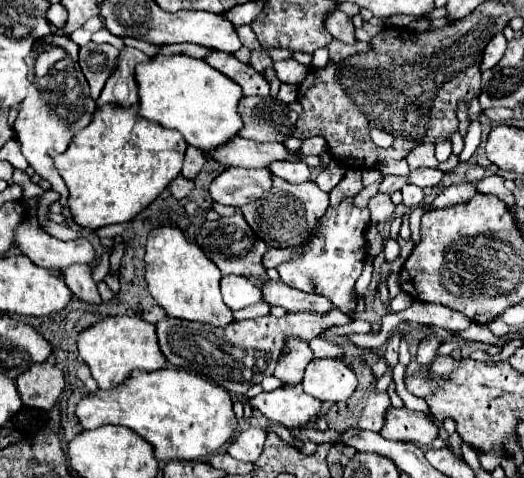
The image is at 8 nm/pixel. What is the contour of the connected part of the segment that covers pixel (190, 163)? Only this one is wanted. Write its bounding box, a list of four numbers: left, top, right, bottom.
[181,146,205,180]

